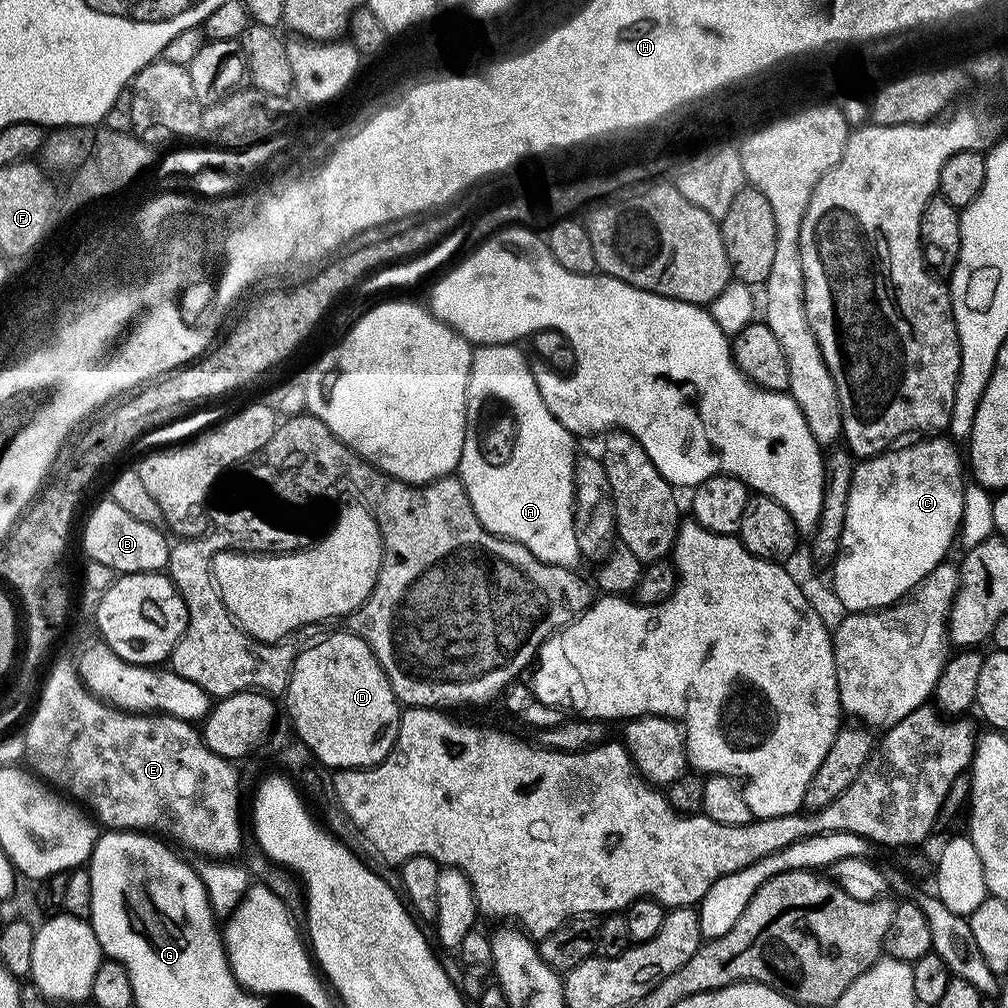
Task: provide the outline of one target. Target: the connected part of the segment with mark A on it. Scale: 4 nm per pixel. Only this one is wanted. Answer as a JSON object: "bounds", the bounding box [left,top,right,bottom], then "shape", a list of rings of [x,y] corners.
{"bounds":[457,343,582,568],"shape":[[[515,343],[510,344],[481,344],[473,351],[470,378],[467,382],[467,436],[464,439],[462,458],[459,460],[457,475],[463,482],[467,497],[474,507],[475,516],[482,522],[484,528],[490,530],[496,536],[506,537],[520,545],[525,545],[528,550],[543,564],[557,564],[563,568],[572,568],[582,560],[578,548],[578,540],[575,538],[575,470],[578,461],[576,454],[577,437],[554,418],[550,410],[546,410],[546,402],[542,402],[542,396],[538,393],[536,374],[533,365],[528,365],[524,352]]]}

